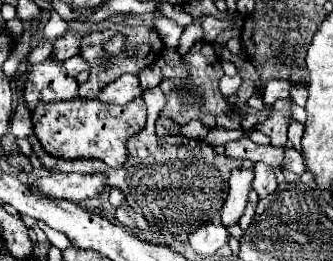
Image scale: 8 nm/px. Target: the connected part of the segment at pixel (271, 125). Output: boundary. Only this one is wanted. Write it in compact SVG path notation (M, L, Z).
M272 111L272 115L270 115L266 121L258 123L258 125L256 125L256 129L258 129L258 131L262 131L264 135L268 135L274 147L284 147L284 145L286 145L286 141L288 141L286 131L288 131L288 123L290 123L290 119L292 119L292 115L290 115L290 113Z

